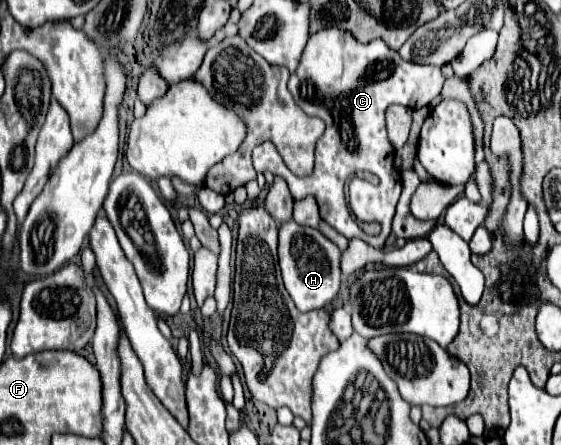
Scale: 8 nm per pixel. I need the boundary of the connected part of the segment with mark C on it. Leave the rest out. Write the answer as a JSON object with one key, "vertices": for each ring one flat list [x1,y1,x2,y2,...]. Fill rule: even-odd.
{"vertices":[[326,27,308,39,302,61,288,81,288,89,296,105,308,115,322,117,322,121,326,119,326,131,322,141,318,141,314,173,310,177,292,175,274,143,262,143,254,149,254,169,260,173,268,169,272,175,282,175,294,199,316,195,320,217,346,239,358,237,368,245,384,245,390,235,392,213,386,215,382,231,377,221,358,221,348,203,349,184,354,179,372,185,380,184,380,189,388,189,390,199,396,199,398,203,402,179,394,165,394,147,386,135,386,109,390,105,404,105,410,109,426,107,436,95,440,95,442,85,444,75,440,67,404,61,382,39,358,43,350,31]]}

